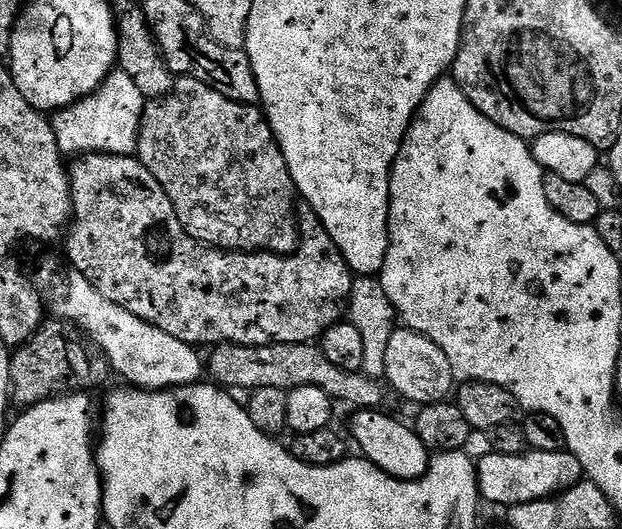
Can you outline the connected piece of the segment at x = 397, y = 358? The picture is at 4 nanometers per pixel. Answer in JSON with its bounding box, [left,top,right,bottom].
[384,327,456,407]

